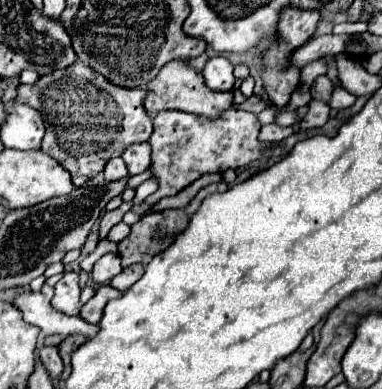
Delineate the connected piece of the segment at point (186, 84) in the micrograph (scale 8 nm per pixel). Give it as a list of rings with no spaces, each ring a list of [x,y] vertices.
[[[170,62],[166,64],[160,74],[146,84],[146,100],[144,108],[148,110],[150,116],[154,116],[160,110],[182,110],[182,112],[192,112],[198,116],[204,116],[208,120],[216,120],[220,112],[226,112],[228,108],[234,106],[234,94],[232,92],[214,92],[210,88],[204,88],[204,80],[198,72],[192,70],[186,62]]]

